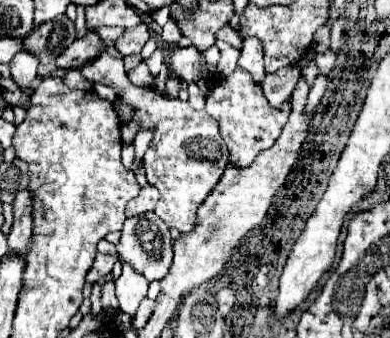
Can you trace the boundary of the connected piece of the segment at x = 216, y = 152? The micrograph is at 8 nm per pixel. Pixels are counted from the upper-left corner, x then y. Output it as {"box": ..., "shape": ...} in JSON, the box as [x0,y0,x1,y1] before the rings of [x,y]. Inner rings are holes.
{"box":[81,46,229,232],"shape":[[[105,46],[97,60],[83,64],[81,74],[91,82],[101,82],[115,88],[121,100],[135,104],[137,112],[133,120],[141,120],[143,126],[155,126],[155,136],[143,156],[147,182],[161,192],[155,214],[169,228],[191,232],[197,220],[197,208],[207,198],[211,188],[219,182],[229,160],[229,152],[219,134],[217,120],[207,112],[193,110],[189,102],[183,102],[179,98],[171,100],[157,94],[153,88],[139,88],[131,84],[123,68],[123,58],[113,46]]]}

